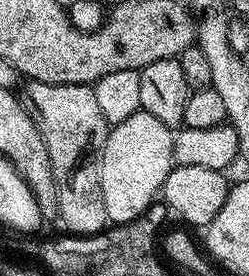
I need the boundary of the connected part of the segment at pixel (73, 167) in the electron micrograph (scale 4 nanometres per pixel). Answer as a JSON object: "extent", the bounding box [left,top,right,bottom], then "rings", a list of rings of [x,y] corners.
{"extent":[21,80,109,236],"rings":[[[30,80],[22,83],[23,94],[21,101],[25,112],[33,120],[37,132],[41,132],[41,140],[45,144],[45,152],[49,152],[49,164],[55,181],[57,204],[59,212],[58,221],[63,221],[64,231],[75,236],[90,236],[100,234],[108,229],[109,223],[105,212],[105,196],[101,196],[101,180],[99,179],[99,159],[96,151],[87,150],[91,146],[91,137],[106,135],[109,124],[105,116],[101,116],[101,108],[97,105],[97,96],[90,85],[77,84],[45,84]]]}

